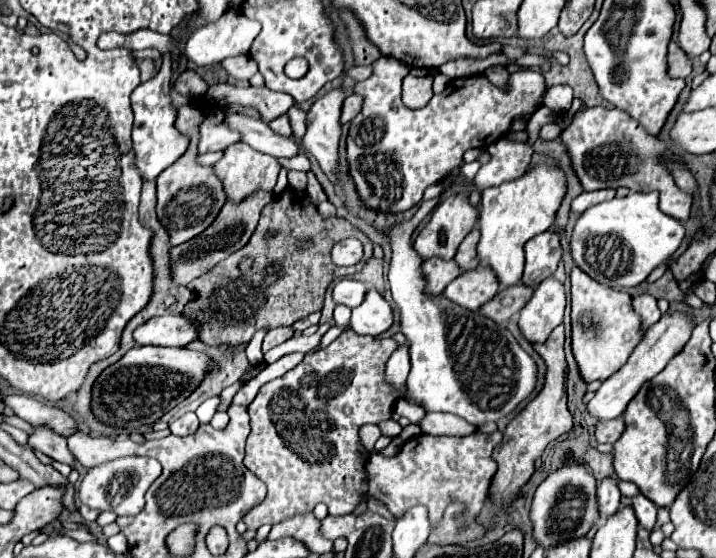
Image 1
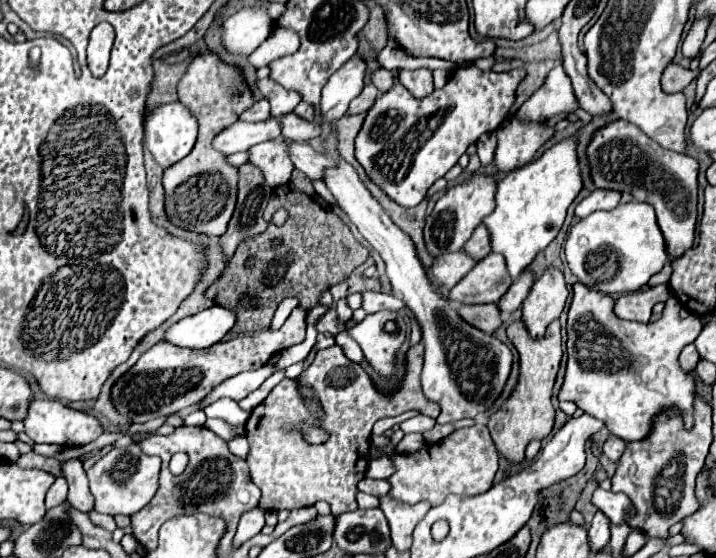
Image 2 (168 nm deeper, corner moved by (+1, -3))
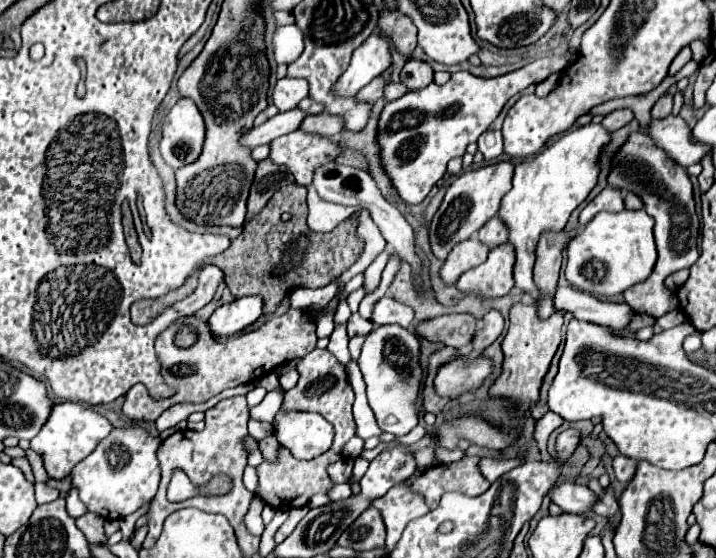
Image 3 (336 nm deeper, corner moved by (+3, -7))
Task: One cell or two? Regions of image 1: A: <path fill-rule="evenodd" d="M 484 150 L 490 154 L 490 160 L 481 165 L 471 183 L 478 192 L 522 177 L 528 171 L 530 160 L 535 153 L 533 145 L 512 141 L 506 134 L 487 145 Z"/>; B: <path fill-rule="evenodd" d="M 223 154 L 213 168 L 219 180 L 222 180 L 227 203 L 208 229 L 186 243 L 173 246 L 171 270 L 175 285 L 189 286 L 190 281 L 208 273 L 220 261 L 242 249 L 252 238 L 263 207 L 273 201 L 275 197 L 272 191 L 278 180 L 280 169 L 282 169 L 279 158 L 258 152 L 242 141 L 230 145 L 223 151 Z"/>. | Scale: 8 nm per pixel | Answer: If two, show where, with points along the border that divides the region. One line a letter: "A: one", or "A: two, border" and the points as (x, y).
A: one
B: two, border (271, 192), (258, 189), (236, 202), (230, 199), (227, 200)

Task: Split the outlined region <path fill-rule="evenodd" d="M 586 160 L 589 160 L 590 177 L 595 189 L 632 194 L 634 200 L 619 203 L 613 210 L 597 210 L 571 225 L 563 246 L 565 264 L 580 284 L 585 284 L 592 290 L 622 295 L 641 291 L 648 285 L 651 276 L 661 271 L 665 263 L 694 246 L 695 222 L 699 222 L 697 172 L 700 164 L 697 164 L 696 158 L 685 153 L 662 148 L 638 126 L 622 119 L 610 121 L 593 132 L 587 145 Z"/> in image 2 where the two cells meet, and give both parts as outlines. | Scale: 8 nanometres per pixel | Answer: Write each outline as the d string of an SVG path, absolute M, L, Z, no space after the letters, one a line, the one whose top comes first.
M615 119L600 126L587 145L591 180L595 189L616 190L634 196L634 200L651 204L656 213L657 224L667 241L670 259L681 256L694 246L697 212L697 159L685 153L667 150L655 143L638 126L627 120Z
M638 200L619 203L613 210L597 210L589 214L570 228L563 246L563 259L578 282L592 290L622 295L641 291L651 276L670 261L667 241L651 204Z

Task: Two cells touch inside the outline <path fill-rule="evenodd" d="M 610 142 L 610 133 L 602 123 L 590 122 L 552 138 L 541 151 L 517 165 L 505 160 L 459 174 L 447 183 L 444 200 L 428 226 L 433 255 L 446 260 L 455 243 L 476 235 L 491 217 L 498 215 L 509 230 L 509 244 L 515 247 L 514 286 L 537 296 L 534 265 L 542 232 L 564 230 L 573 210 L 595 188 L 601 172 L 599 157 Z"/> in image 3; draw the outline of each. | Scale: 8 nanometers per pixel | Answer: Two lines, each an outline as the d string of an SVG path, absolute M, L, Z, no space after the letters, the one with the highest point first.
M590 122L587 125L565 131L562 135L558 135L557 138L552 138L550 142L544 145L541 151L515 165L512 187L501 199L498 216L500 216L509 230L509 244L515 247L514 286L521 292L534 297L539 294L538 286L534 281L534 265L537 244L542 232L564 230L573 210L585 201L589 196L589 192L595 188L599 172L601 172L599 157L604 152L604 147L607 147L610 142L610 133L602 123Z
M497 162L477 168L467 169L447 183L443 202L428 226L428 236L433 255L444 261L448 258L455 243L468 240L476 235L491 217L498 215L501 199L512 187L515 165L513 162Z

